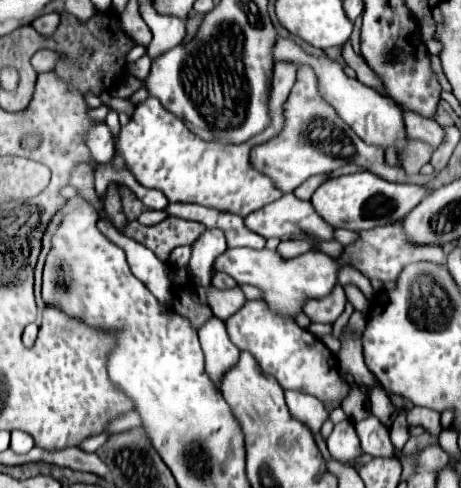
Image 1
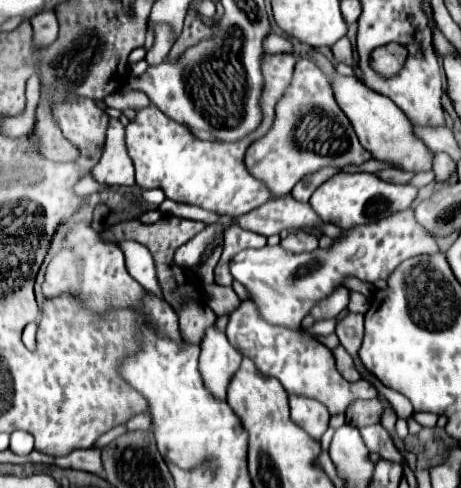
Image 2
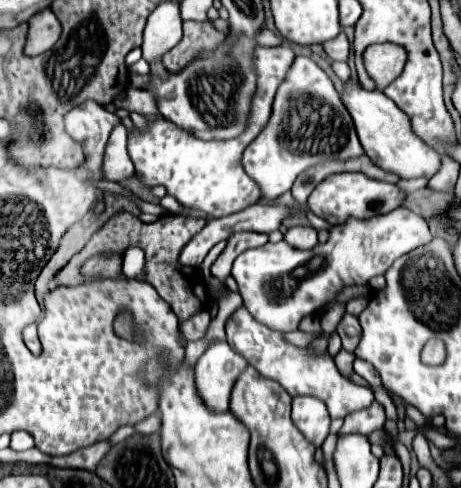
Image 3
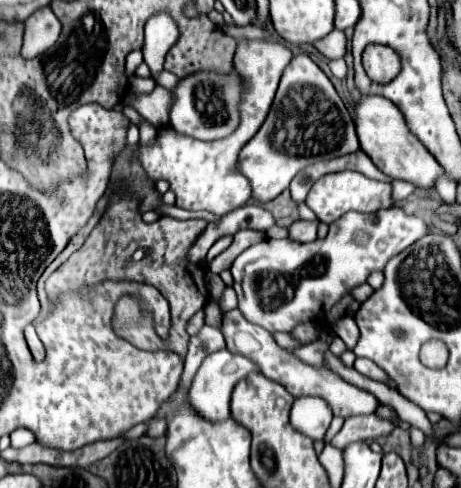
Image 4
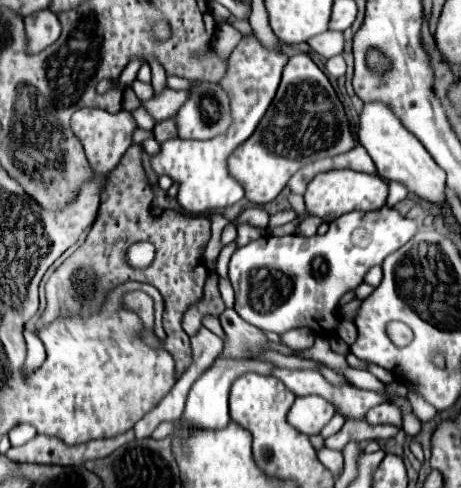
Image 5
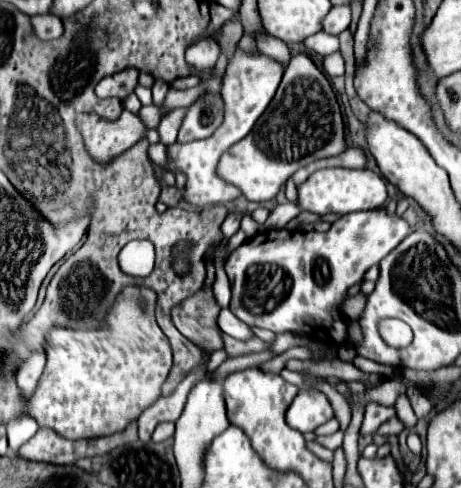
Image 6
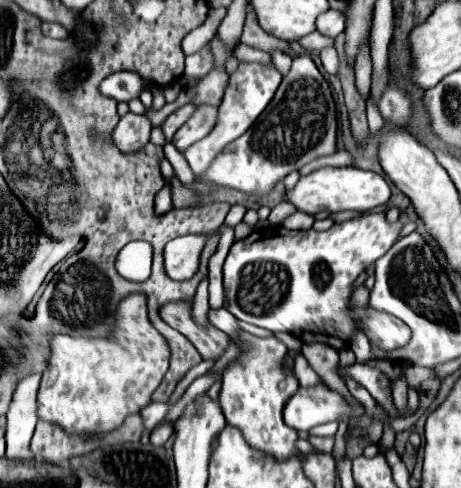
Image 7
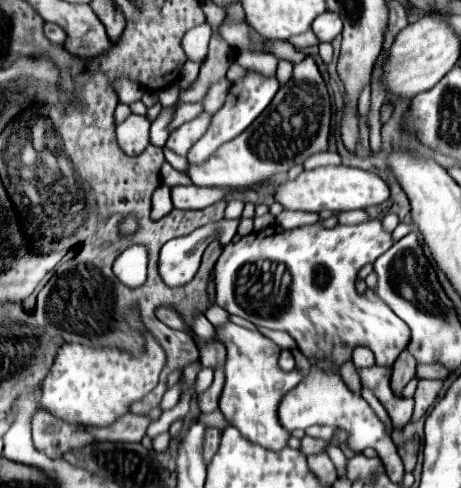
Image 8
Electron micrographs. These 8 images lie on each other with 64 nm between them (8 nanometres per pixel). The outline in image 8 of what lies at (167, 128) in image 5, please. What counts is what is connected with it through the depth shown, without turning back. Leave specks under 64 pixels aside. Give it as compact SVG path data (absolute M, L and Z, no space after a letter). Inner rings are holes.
M180 104L180 106L176 108L176 112L174 112L174 118L172 118L172 122L170 122L168 130L170 130L170 132L172 132L172 130L176 130L176 128L178 128L178 126L182 126L184 122L188 122L188 120L196 118L202 110L204 110L204 108L202 108L202 104Z

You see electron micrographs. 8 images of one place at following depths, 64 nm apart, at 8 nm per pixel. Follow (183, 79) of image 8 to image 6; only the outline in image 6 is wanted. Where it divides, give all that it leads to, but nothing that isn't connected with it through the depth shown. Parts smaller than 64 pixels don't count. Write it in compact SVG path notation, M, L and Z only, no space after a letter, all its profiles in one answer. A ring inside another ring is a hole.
M206 38L192 48L188 48L188 64L196 64L196 68L210 68L216 64L216 58L220 54L220 48L216 40Z

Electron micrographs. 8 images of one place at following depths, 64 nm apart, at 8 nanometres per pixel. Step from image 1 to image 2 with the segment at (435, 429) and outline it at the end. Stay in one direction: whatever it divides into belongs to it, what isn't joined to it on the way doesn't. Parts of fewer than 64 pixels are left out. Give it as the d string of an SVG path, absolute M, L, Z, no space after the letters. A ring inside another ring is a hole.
M414 412L412 418L414 418L418 424L426 426L426 428L436 428L436 420L438 420L438 416L432 414L432 412Z

